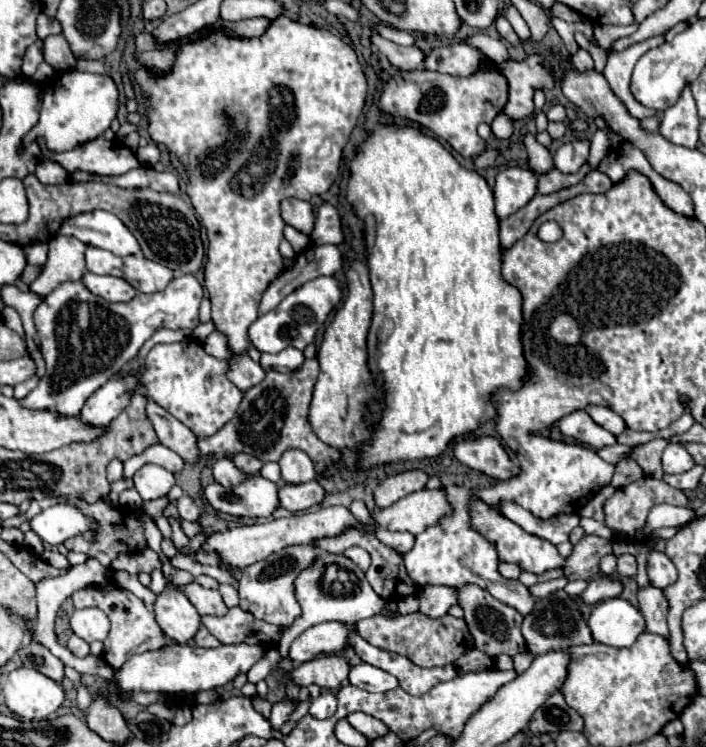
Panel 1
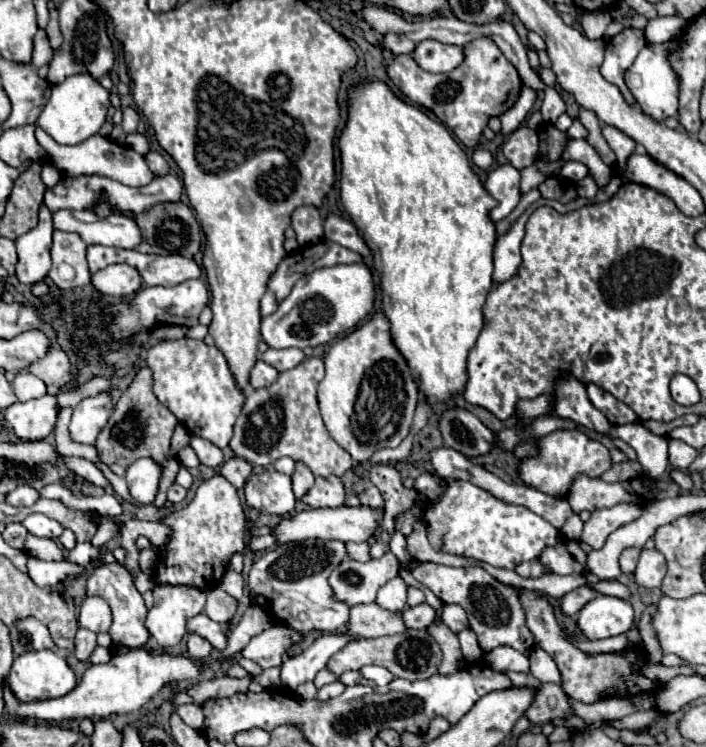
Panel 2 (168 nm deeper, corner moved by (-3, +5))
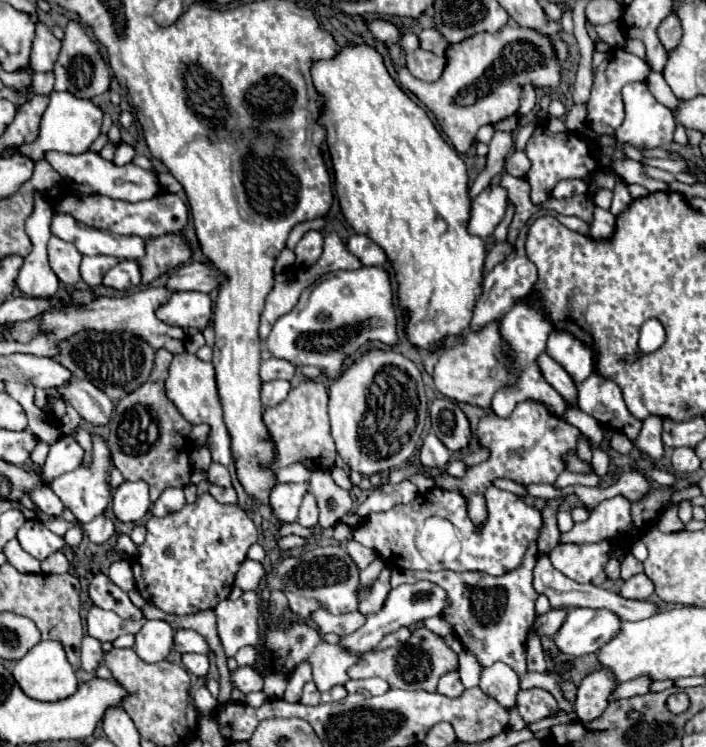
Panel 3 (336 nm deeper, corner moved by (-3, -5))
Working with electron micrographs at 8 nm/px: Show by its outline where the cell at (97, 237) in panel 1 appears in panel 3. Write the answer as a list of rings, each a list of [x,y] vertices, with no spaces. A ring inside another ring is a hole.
[[[54,214],[52,234],[72,242],[84,256],[106,254],[126,260],[140,260],[144,256],[144,240],[140,236],[120,236],[84,226],[70,214]]]

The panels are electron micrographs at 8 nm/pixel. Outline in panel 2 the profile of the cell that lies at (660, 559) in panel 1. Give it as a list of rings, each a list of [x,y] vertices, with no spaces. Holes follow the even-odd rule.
[[[642,548],[640,550],[640,560],[636,566],[636,582],[644,588],[660,588],[664,574],[668,566],[664,562],[664,556],[656,548]]]

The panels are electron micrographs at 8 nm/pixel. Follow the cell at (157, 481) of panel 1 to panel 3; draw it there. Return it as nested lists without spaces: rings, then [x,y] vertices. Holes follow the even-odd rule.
[[[138,480],[138,482],[124,482],[116,492],[112,500],[114,516],[120,522],[138,522],[142,520],[152,502],[148,498],[148,484]]]

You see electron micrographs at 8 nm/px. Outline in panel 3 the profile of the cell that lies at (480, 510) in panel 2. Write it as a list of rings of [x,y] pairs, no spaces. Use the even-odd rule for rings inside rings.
[[[496,486],[486,490],[488,522],[482,530],[470,522],[466,512],[466,500],[442,488],[432,488],[418,494],[410,504],[398,504],[386,512],[372,512],[352,532],[352,538],[362,546],[374,550],[388,566],[406,570],[476,570],[492,576],[502,576],[518,568],[522,556],[532,540],[538,540],[542,516],[536,508],[524,504],[522,498],[512,492],[498,490]],[[426,518],[446,518],[452,522],[452,530],[424,530]]]

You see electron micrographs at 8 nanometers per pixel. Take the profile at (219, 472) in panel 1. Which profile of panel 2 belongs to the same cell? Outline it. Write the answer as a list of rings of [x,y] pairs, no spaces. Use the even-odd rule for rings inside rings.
[[[216,474],[210,480],[202,482],[196,490],[194,500],[186,508],[168,514],[164,522],[174,532],[166,546],[166,552],[160,556],[160,562],[156,566],[156,582],[188,584],[202,590],[214,588],[218,586],[218,580],[222,578],[232,554],[244,550],[244,508],[238,498],[238,490],[222,474]]]

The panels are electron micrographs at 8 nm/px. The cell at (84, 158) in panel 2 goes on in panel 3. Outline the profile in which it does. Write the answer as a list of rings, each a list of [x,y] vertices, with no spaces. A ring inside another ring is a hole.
[[[90,150],[84,154],[78,154],[78,156],[48,152],[46,160],[60,174],[64,186],[68,186],[70,190],[82,192],[82,194],[102,194],[102,196],[112,196],[116,200],[124,200],[124,202],[140,202],[140,200],[150,200],[150,198],[158,196],[162,190],[156,172],[138,168],[136,164],[116,166],[116,164],[100,158],[98,154],[90,152]]]

